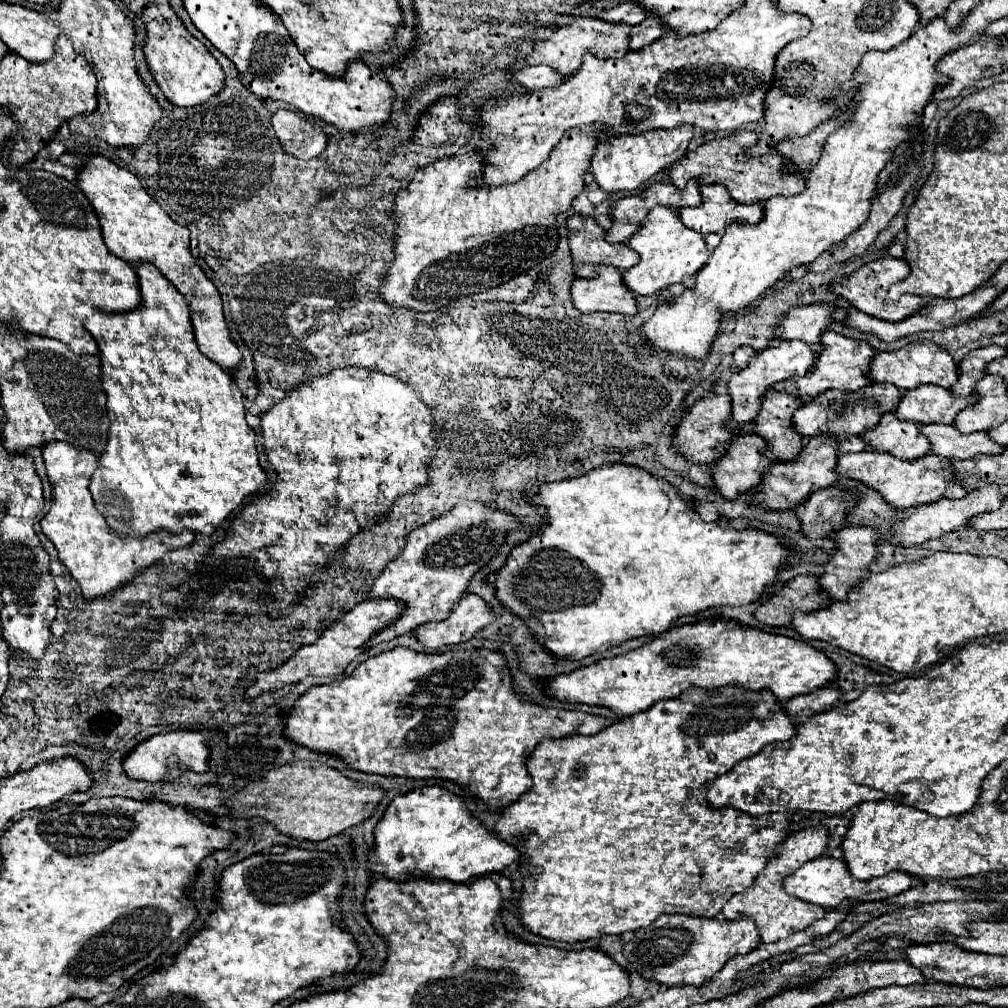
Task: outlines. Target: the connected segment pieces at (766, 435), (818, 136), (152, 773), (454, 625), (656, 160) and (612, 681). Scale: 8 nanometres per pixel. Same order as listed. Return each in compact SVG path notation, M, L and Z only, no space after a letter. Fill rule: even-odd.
M769 389L763 395L759 413L753 421L753 433L757 433L759 437L765 439L767 447L763 449L763 455L767 455L771 461L791 461L799 453L803 437L799 433L795 433L795 429L791 427L791 417L793 417L793 411L801 405L803 405L803 401L799 397L793 397L789 393L779 393L775 389Z
M845 111L841 117L833 117L817 125L817 129L807 137L787 137L787 141L779 141L779 145L775 145L775 151L785 159L785 163L795 165L803 173L817 163L825 139L835 131L835 127L847 123L849 117L851 115L847 115Z
M169 731L169 733L157 733L143 743L139 743L123 761L123 771L127 777L139 779L139 781L173 781L183 771L195 771L205 773L209 771L209 749L205 745L205 737L199 731Z
M467 593L455 603L455 609L451 609L445 621L419 625L415 635L423 647L435 651L443 645L457 645L473 639L485 625L493 621L495 617L491 609L487 609L487 603L481 597Z
M679 125L673 129L653 129L647 133L635 133L635 135L621 135L621 137L609 137L601 141L595 149L595 155L591 159L591 173L595 175L595 181L601 189L607 193L617 191L637 191L643 183L647 183L655 173L659 173L665 167L671 167L679 157L687 153L687 147L693 139L691 125Z
M715 619L671 627L625 655L601 659L587 667L553 677L545 691L547 697L557 701L601 705L627 717L647 711L661 699L673 699L689 687L719 689L725 685L739 685L751 691L769 689L781 703L785 703L795 695L805 695L815 691L819 685L827 685L833 677L835 665L805 641L763 633L727 619Z

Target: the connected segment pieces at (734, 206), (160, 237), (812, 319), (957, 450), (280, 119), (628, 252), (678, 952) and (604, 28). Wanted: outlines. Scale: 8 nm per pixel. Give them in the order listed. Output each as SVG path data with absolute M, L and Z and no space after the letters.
M707 185L701 187L703 203L699 207L683 207L679 209L679 219L685 227L695 229L701 235L707 233L723 233L729 223L759 223L763 219L763 205L745 205L737 203L729 197L723 185Z
M93 155L77 171L77 185L89 197L101 225L101 235L107 249L123 261L135 265L137 261L153 263L187 299L191 311L191 325L199 351L231 371L241 361L241 351L229 337L229 329L223 317L223 303L217 287L205 277L201 267L189 249L189 229L175 223L141 187L139 179L127 169L115 165L111 159Z
M813 303L789 309L781 321L775 325L775 339L793 341L799 339L807 343L815 353L823 349L821 333L833 323L845 317L843 309L837 309L827 303Z
M919 425L923 429L923 435L931 441L931 453L929 455L941 455L941 457L959 457L959 459L973 459L977 455L999 455L1005 447L991 441L991 437L985 431L977 433L959 433L955 425Z
M279 109L273 115L273 129L283 145L283 149L303 161L315 159L319 153L323 153L327 145L327 137L321 131L319 125L315 125L313 119L293 113L287 109Z
M573 215L565 221L567 241L573 255L573 273L577 277L593 277L593 265L605 263L621 271L631 269L639 261L637 253L623 243L607 243L605 229L595 225L593 217Z
M661 915L649 927L637 929L629 941L623 943L623 955L633 969L645 979L667 987L703 985L721 967L741 953L751 953L759 947L759 929L749 917L739 921L707 919L691 915Z
M575 19L567 25L561 25L549 39L539 41L533 51L527 55L527 63L543 63L557 71L563 77L569 77L581 67L583 53L593 53L599 59L609 59L609 57L623 57L629 51L629 31L631 25L613 25L607 21L599 19Z

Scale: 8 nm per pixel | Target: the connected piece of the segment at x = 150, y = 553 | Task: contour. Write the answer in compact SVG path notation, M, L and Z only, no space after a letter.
M47 441L41 451L49 483L53 487L53 501L47 515L41 519L41 529L55 545L59 561L81 585L85 599L101 597L123 587L149 565L157 563L167 551L189 547L193 543L193 533L187 531L151 533L151 537L123 537L123 533L111 531L105 517L95 509L89 493L89 479L97 469L99 457L89 449L79 449L77 445L67 445L65 441Z

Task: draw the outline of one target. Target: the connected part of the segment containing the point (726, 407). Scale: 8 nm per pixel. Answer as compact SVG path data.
M709 395L699 399L693 407L687 409L687 413L683 415L683 419L679 421L679 425L675 427L673 435L671 435L671 443L675 447L675 451L679 455L683 455L689 463L695 465L709 465L715 459L721 457L721 453L725 453L733 433L729 429L725 429L725 423L731 417L731 399L729 395Z

